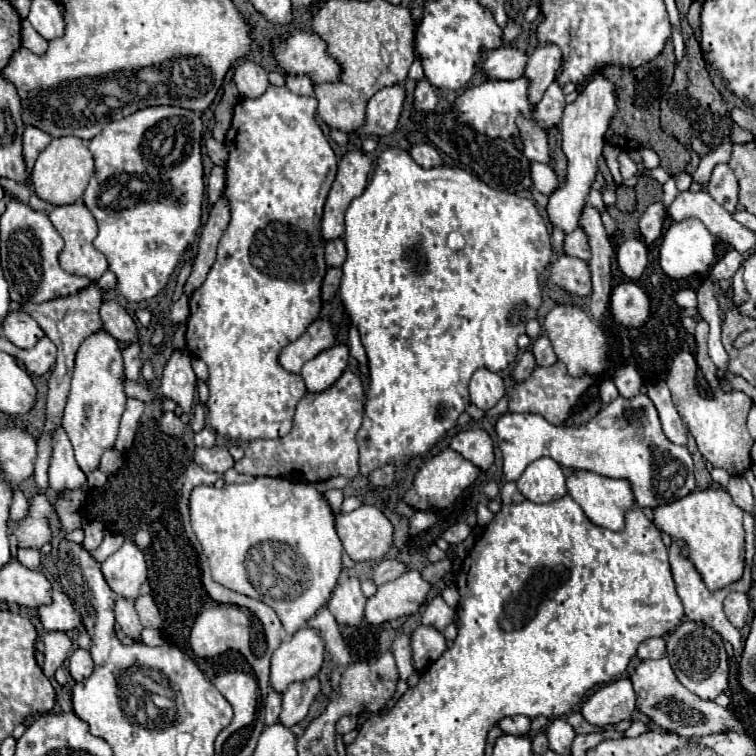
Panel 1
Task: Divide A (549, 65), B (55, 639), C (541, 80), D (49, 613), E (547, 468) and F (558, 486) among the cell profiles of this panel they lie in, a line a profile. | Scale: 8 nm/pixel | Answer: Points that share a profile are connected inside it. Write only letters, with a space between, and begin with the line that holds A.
A C
B
D
E F

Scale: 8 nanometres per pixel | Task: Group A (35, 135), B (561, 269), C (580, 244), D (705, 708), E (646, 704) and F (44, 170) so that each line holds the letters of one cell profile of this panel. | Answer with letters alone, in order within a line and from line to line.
A
B
C
D E
F

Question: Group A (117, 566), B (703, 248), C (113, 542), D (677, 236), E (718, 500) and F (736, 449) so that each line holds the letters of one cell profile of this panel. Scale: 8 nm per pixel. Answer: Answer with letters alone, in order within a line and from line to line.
A
B D
C
E
F

